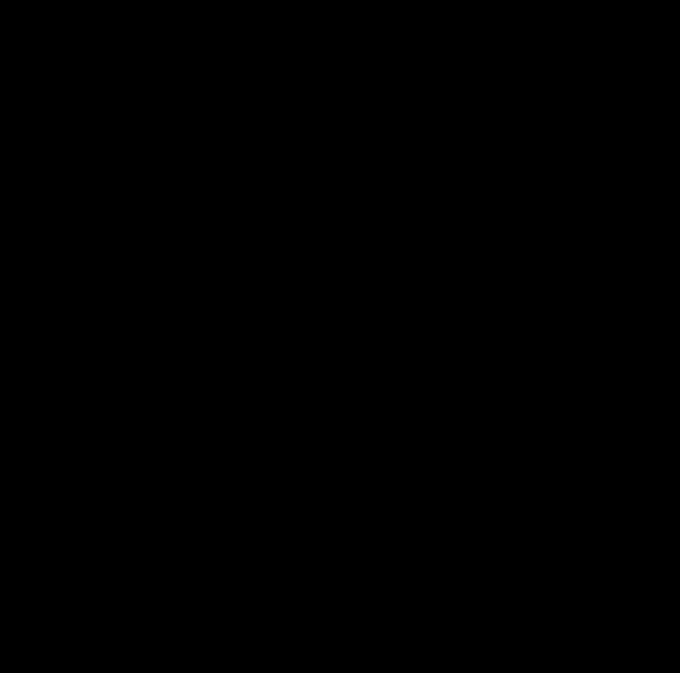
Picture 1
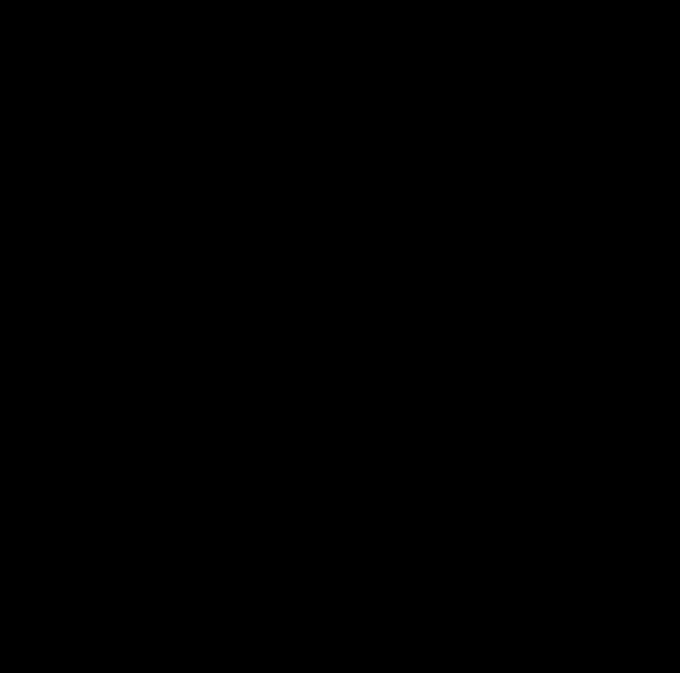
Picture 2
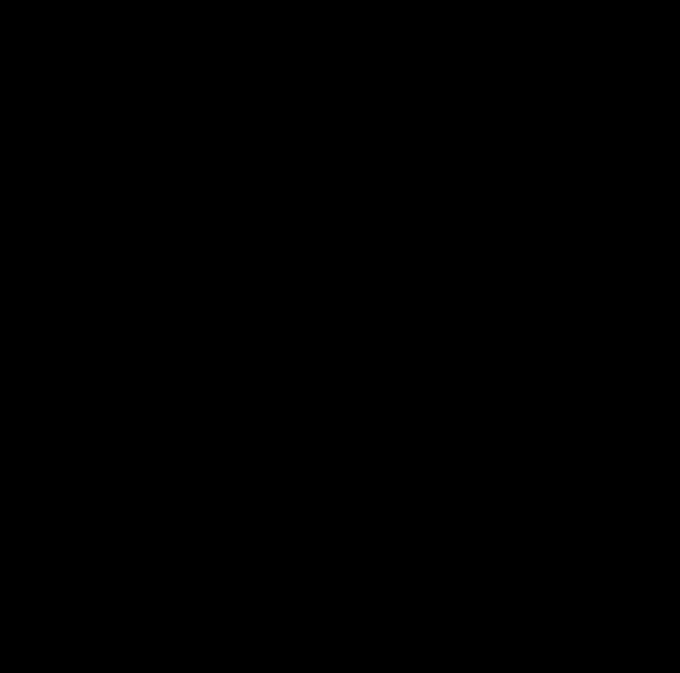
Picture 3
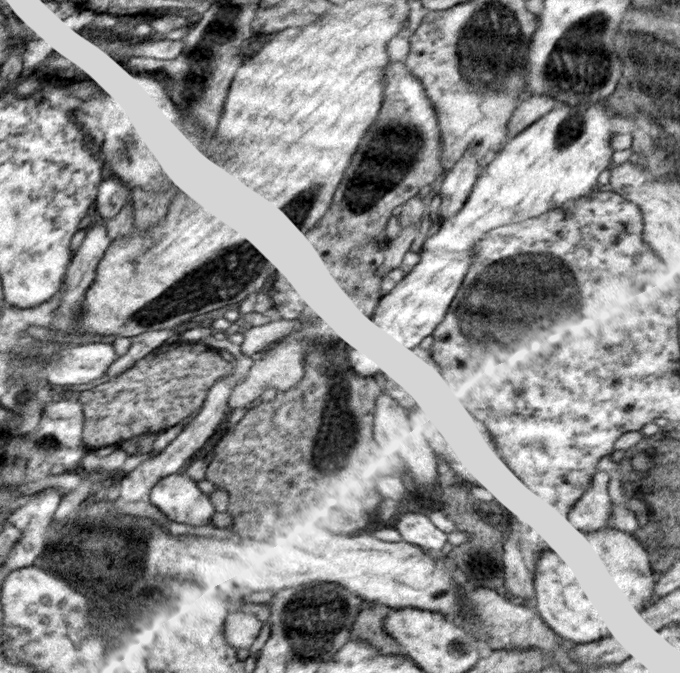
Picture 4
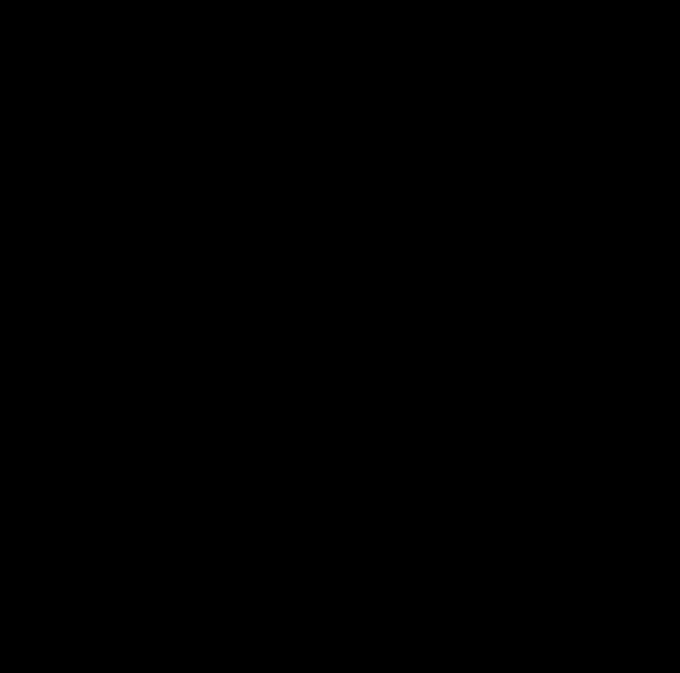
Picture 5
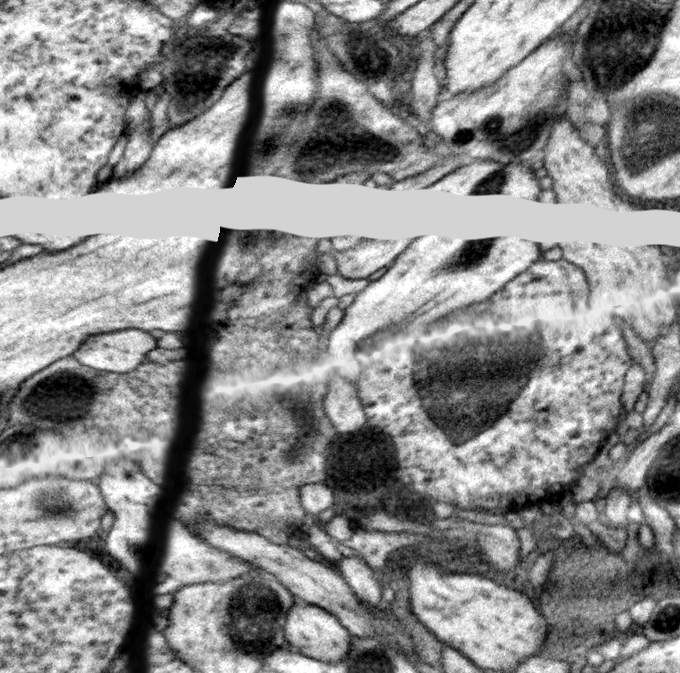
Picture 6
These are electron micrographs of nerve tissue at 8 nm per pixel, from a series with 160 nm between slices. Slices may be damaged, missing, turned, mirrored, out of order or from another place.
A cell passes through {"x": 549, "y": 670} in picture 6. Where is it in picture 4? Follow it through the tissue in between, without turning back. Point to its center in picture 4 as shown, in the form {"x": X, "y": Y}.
{"x": 672, "y": 581}

